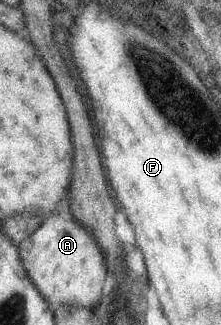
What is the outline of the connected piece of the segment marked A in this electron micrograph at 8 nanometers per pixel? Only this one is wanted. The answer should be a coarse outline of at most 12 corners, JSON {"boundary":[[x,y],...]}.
{"boundary":[[48,215],[17,247],[50,307],[97,305],[103,252]]}

